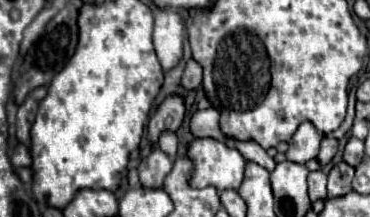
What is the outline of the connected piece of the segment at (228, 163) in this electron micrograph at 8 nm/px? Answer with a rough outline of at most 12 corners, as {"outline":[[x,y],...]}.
{"outline":[[195,139],[193,187],[239,189],[245,157],[217,139]]}

